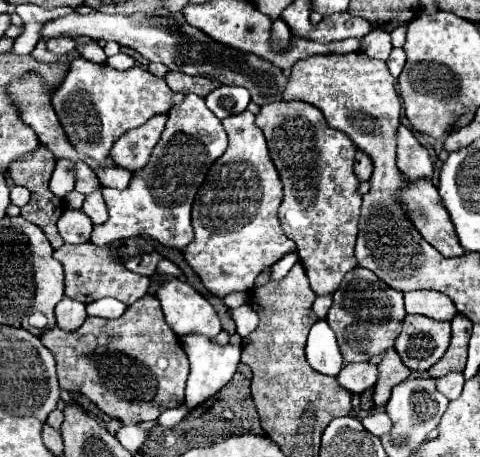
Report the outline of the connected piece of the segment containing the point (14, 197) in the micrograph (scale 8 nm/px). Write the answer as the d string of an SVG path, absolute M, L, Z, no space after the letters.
M12 186L12 188L10 188L10 200L12 200L12 204L16 204L16 206L24 206L24 204L28 204L28 200L30 200L30 192L28 192L28 188Z

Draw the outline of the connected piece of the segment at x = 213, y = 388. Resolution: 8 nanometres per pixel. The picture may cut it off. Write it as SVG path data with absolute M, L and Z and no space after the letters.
M190 334L180 338L184 352L188 354L190 360L190 374L188 374L188 384L186 384L186 402L184 406L188 410L194 410L198 406L202 406L208 398L212 398L218 390L222 390L234 376L236 366L240 362L240 346L218 346L214 340L208 340L204 336L198 334Z

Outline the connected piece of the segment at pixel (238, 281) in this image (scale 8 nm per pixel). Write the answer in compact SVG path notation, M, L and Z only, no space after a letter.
M244 110L242 114L224 118L222 124L228 136L228 148L208 170L206 180L196 194L192 204L194 240L184 248L184 260L200 276L206 290L218 298L224 298L230 292L248 292L264 268L278 262L286 252L296 250L296 244L288 240L280 226L278 206L282 202L282 182L270 160L264 134L254 124L254 114Z

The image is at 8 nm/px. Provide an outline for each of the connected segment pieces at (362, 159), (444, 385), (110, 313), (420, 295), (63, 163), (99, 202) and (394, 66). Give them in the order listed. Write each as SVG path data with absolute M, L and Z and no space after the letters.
M356 152L356 162L354 162L354 172L360 182L368 180L372 174L372 160L364 152Z
M462 372L446 374L446 376L442 376L442 378L436 380L436 386L438 386L438 390L440 390L444 396L448 396L450 400L454 400L454 398L458 398L458 396L462 394L464 376L462 376Z
M100 298L98 302L86 306L86 312L90 316L100 316L100 318L118 318L124 314L124 310L126 306L116 298Z
M416 290L414 292L414 302L418 306L412 306L412 292L404 292L404 302L406 302L406 312L408 314L424 314L434 320L452 320L456 314L454 302L438 292L438 290Z
M58 160L56 170L50 180L50 190L58 198L64 198L74 188L74 174L72 174L72 162L70 160Z
M98 188L98 190L94 190L92 194L86 196L84 206L82 206L82 212L94 224L104 224L108 220L108 210L106 210L106 204L104 204L104 198L102 198L102 188Z
M394 48L392 54L390 54L390 58L388 58L388 62L386 62L394 78L400 76L400 72L404 68L404 62L406 62L406 52L402 48Z

